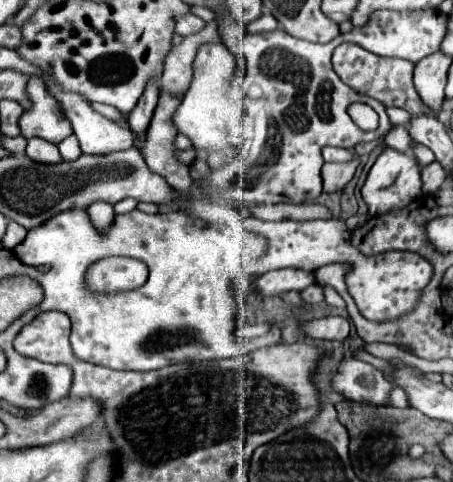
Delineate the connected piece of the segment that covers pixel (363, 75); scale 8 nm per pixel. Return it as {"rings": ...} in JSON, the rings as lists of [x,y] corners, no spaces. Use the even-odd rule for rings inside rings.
{"rings":[[[342,43],[342,45],[336,47],[336,51],[332,55],[332,65],[334,65],[334,71],[338,73],[338,77],[346,85],[356,89],[358,93],[364,93],[364,95],[370,95],[370,97],[378,99],[386,107],[400,107],[400,109],[408,111],[412,117],[434,115],[432,109],[428,109],[424,105],[424,101],[420,99],[420,95],[414,89],[414,83],[412,83],[414,63],[412,61],[380,57],[380,55],[374,55],[366,49],[362,49],[356,43]]]}

